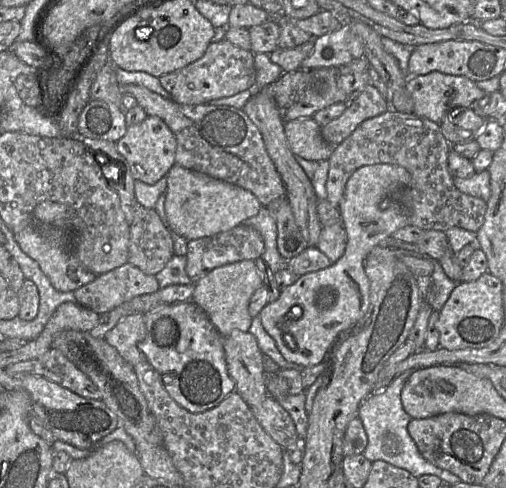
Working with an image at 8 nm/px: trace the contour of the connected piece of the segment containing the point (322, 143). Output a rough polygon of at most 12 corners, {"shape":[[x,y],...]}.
{"shape":[[313,117],[285,122],[291,151],[328,160],[335,147]]}

